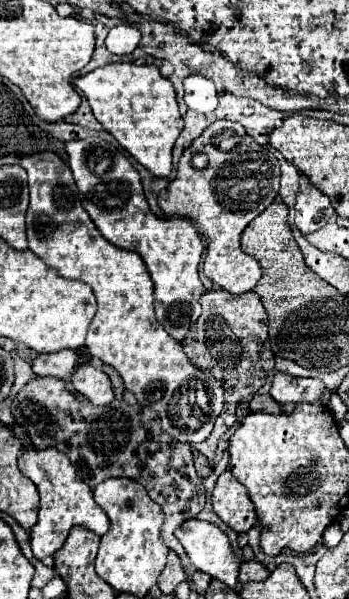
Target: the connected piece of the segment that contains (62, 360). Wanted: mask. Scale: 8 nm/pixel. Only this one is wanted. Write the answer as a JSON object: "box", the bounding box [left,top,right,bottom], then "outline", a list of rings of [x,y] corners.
{"box":[31,350,77,380],"outline":[[[59,350],[53,354],[39,354],[31,362],[31,368],[35,376],[55,376],[55,378],[67,380],[75,364],[77,364],[75,350]]]}

